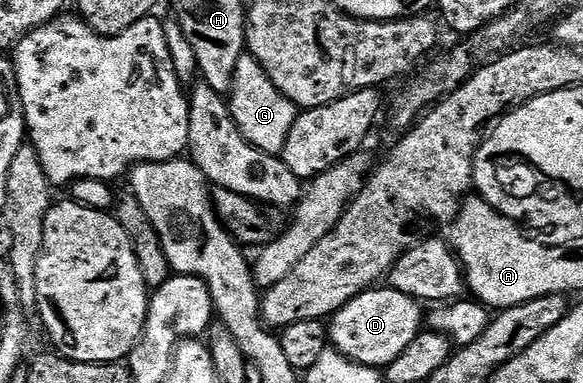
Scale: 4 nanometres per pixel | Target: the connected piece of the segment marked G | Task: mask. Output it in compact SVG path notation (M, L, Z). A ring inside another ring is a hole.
M246 53L239 57L239 65L235 65L233 80L227 92L227 102L229 115L246 141L263 153L280 156L283 145L287 143L287 133L291 133L291 125L295 125L299 109L290 99L283 97L279 89L275 89L271 77L267 77L263 65L259 65L253 55Z

